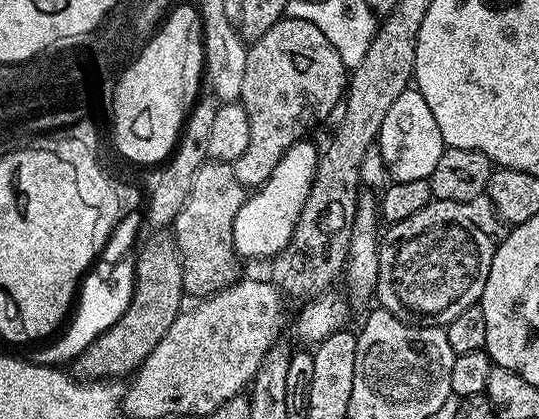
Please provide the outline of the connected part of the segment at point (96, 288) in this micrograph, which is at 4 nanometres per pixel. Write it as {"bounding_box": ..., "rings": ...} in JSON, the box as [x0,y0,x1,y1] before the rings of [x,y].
{"bounding_box":[32,254,136,367],"rings":[[[128,254],[119,262],[103,270],[101,266],[93,266],[81,280],[73,317],[67,327],[48,346],[32,355],[33,362],[38,365],[58,367],[66,361],[71,362],[98,337],[102,331],[108,330],[121,318],[129,307],[133,297],[136,281],[136,261],[133,254]]]}

